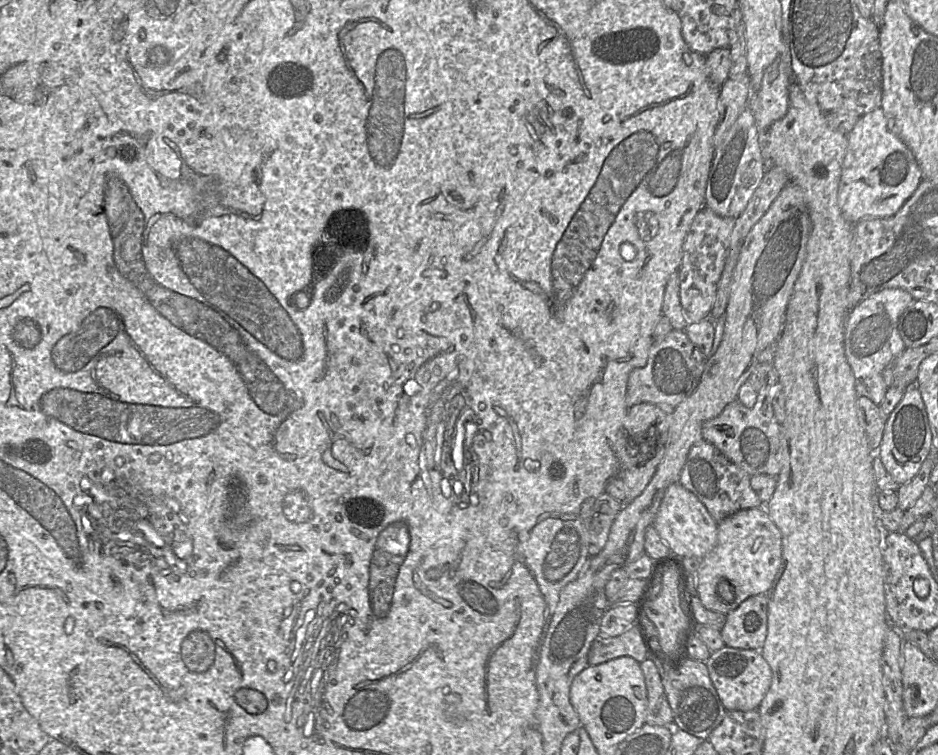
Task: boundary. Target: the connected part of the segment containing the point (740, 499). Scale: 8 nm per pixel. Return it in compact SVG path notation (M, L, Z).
M702 439L690 448L680 473L679 483L699 499L718 524L739 510L763 507L750 486L750 477L725 458L716 447Z

